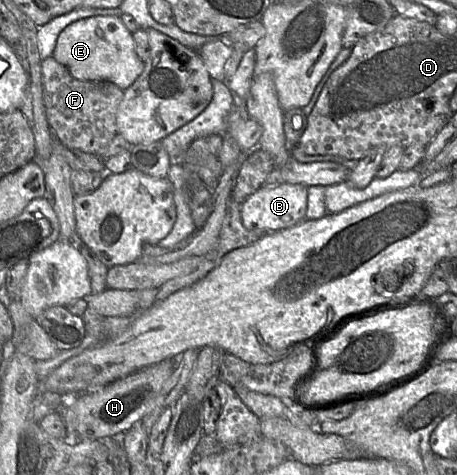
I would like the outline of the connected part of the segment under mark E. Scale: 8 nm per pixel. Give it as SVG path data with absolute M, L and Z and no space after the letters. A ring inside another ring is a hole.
M93 16L68 25L58 36L53 58L80 80L108 81L122 91L131 86L144 70L130 32L118 16Z

